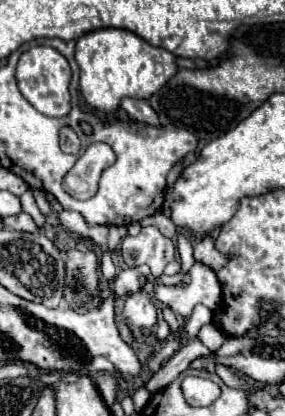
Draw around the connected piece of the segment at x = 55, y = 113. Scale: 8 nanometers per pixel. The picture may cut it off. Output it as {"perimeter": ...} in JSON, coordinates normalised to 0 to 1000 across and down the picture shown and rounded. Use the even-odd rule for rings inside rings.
{"perimeter":[[[116,111],[109,120],[81,125],[60,154],[60,202],[81,231],[158,279],[214,284],[249,269],[249,226],[242,226],[242,197],[249,197],[249,163],[235,139],[200,125],[179,111]]]}

